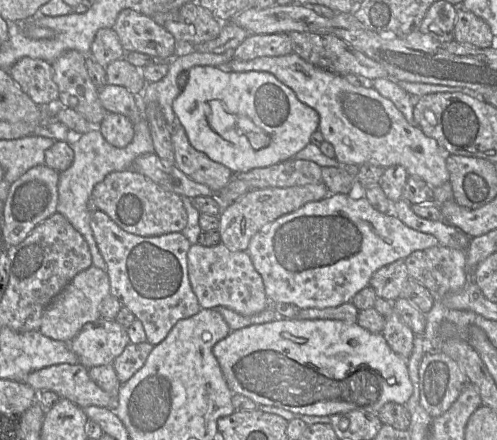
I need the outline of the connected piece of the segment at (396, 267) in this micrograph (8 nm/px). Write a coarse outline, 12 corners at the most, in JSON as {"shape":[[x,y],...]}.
{"shape":[[400,259],[378,269],[369,285],[377,297],[394,302],[408,280]]}

